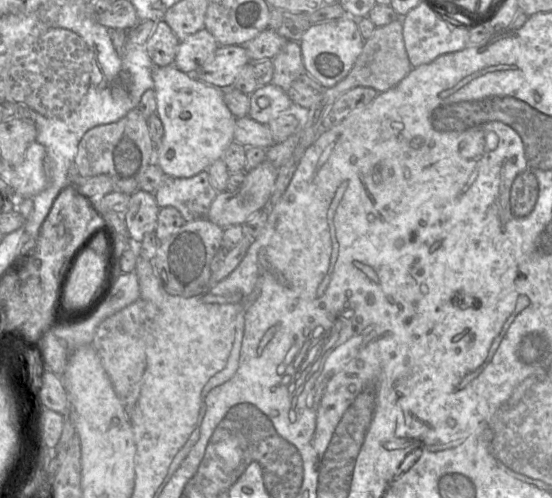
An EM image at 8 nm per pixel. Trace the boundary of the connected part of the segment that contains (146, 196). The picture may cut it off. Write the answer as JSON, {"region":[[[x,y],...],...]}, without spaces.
{"region":[[[139,189],[131,195],[126,225],[134,240],[142,242],[146,234],[155,232],[159,210],[153,194]]]}

